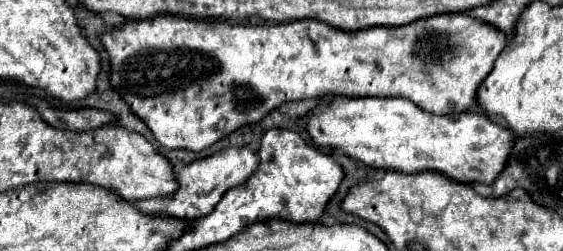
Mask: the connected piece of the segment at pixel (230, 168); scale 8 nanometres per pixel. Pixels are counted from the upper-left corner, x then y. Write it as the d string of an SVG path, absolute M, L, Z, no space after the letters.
M230 147L220 153L210 155L206 159L198 159L198 161L182 167L176 175L176 181L180 187L172 195L148 199L148 201L134 201L132 205L144 215L152 215L152 217L164 215L164 217L174 217L174 219L182 219L182 221L192 221L192 219L208 215L216 207L220 197L232 185L244 183L252 175L252 171L256 171L256 165L258 165L258 157L254 151L250 151L248 147Z

